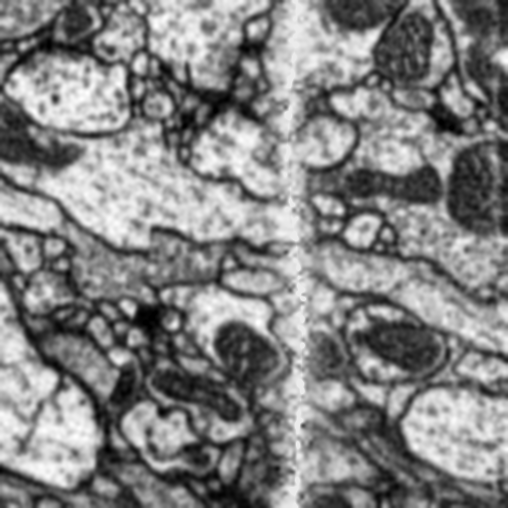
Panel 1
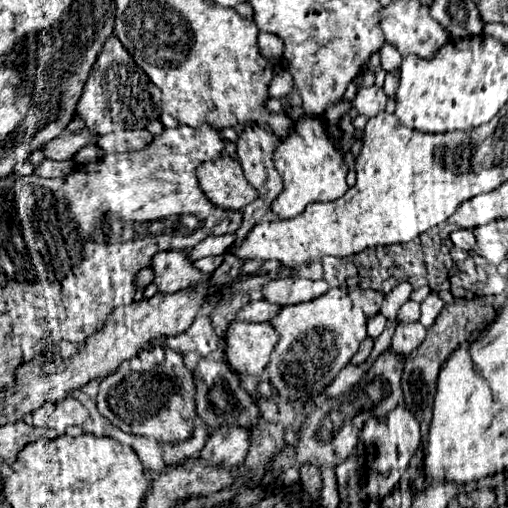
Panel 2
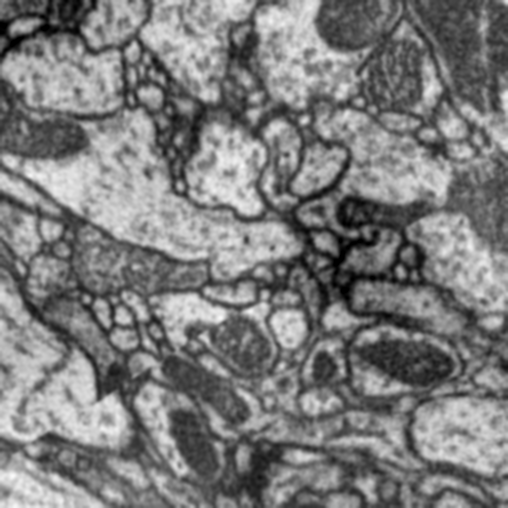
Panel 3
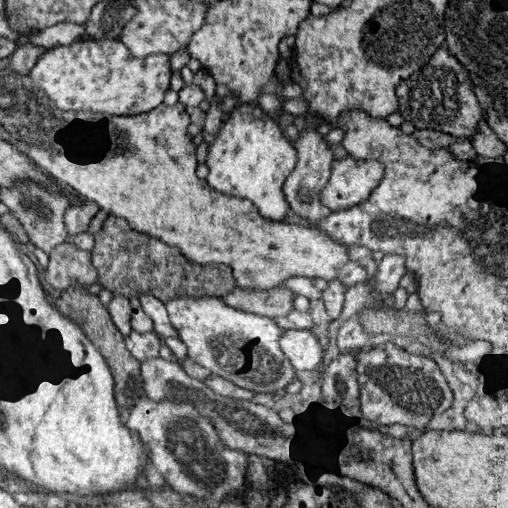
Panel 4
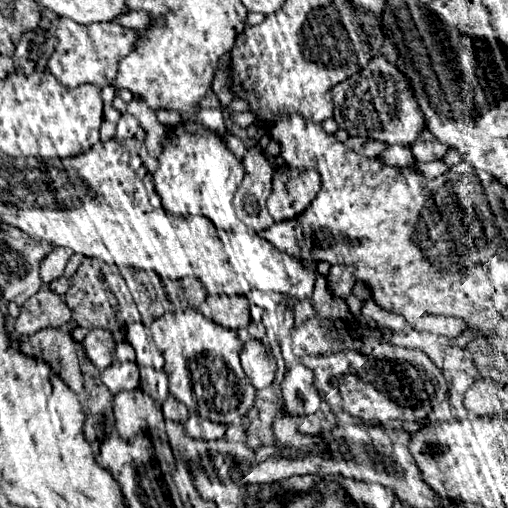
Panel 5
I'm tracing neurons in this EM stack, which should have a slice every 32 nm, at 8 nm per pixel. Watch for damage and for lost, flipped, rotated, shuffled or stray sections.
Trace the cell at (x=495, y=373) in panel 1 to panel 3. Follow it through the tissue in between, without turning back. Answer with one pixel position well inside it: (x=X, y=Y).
(x=501, y=378)

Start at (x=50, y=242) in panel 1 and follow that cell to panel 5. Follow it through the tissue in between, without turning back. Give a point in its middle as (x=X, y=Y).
(x=53, y=268)

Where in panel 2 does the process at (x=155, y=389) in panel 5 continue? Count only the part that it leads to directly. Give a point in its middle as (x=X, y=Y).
(x=375, y=326)

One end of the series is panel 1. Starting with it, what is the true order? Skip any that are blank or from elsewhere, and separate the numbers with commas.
1, 2, 3, 4, 5

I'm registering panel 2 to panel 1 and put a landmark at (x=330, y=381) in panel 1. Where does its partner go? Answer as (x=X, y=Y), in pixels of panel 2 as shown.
(x=222, y=437)

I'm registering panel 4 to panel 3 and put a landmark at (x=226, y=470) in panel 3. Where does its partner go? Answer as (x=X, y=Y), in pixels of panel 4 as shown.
(x=235, y=478)

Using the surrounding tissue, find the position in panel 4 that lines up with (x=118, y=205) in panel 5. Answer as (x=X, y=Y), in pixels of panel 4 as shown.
(x=162, y=168)

